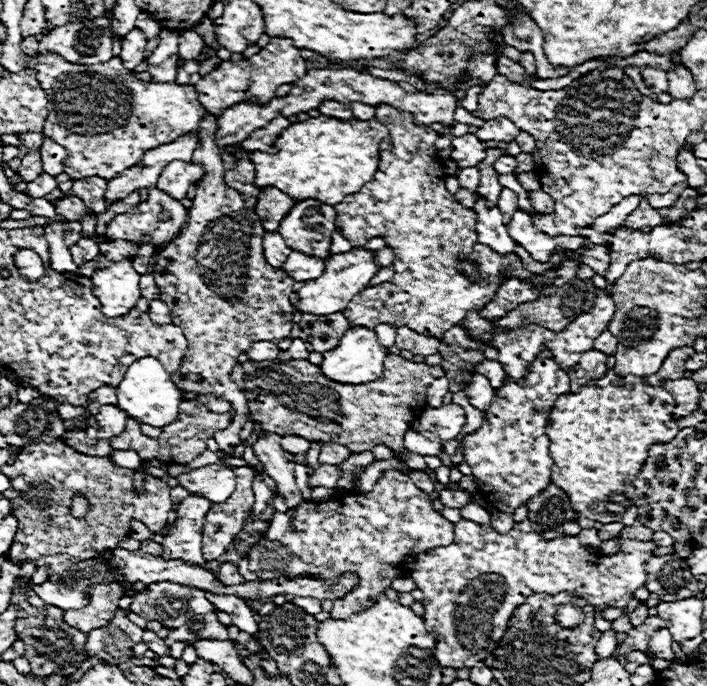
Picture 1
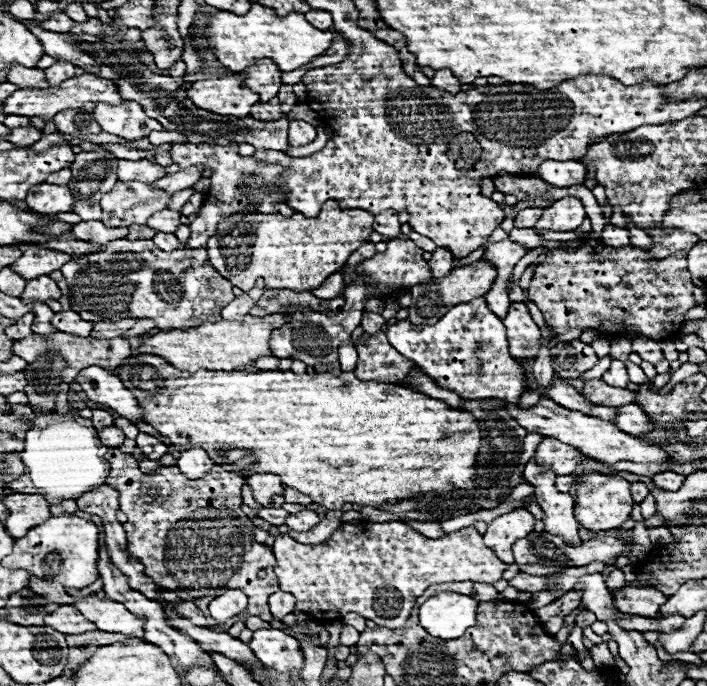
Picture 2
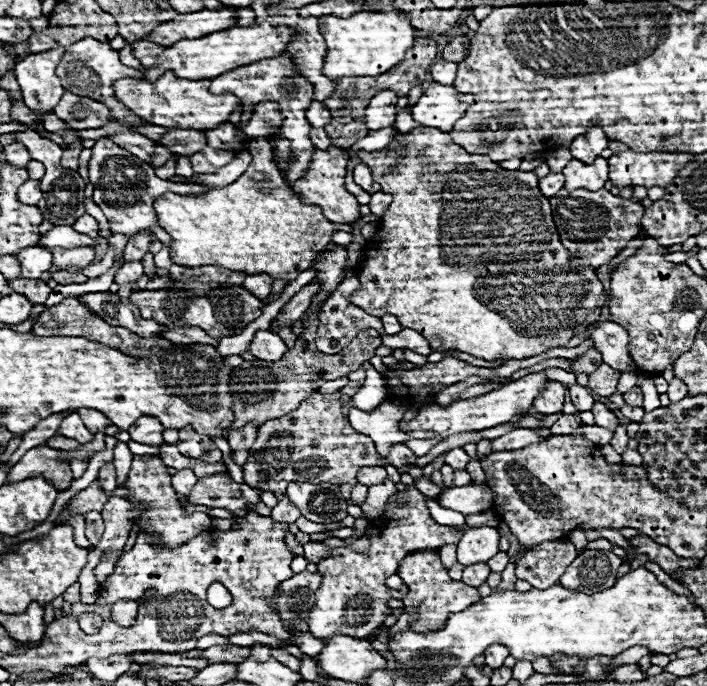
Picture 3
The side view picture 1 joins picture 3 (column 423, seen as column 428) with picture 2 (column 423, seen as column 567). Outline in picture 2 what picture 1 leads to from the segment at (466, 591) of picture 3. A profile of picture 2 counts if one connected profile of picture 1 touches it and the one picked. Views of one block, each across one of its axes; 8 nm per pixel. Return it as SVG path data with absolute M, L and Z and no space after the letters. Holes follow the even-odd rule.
M364 522L364 524L342 524L322 544L300 544L288 534L280 534L272 546L276 556L276 568L280 590L296 596L298 612L310 614L314 620L336 620L344 614L356 612L366 620L376 622L382 628L400 628L410 618L414 602L432 584L444 582L480 582L494 586L502 580L506 564L500 562L494 550L488 550L482 542L482 534L474 526L466 526L458 532L446 534L444 538L426 538L402 522Z

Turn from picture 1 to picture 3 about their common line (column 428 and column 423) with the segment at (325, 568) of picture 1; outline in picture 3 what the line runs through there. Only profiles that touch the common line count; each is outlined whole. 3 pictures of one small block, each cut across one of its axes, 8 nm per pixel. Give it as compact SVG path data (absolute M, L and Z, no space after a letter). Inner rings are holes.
M408 486L400 498L404 500L402 506L394 506L396 496L392 496L380 520L370 522L372 528L364 532L364 536L370 536L372 546L366 554L358 554L350 548L332 548L330 556L318 562L318 572L322 572L324 578L316 590L316 600L308 618L312 636L332 638L332 634L352 634L352 638L366 638L386 620L384 612L390 612L386 604L386 600L390 600L390 588L384 580L396 574L400 560L416 550L436 550L444 544L456 544L462 538L462 532L432 520L426 508L426 496L416 488Z

